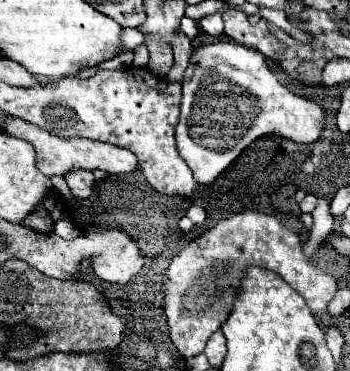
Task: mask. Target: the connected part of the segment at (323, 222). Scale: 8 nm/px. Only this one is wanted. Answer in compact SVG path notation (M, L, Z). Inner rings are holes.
M318 199L318 205L312 211L312 217L314 217L314 227L310 231L308 243L304 245L304 253L308 257L318 249L318 245L322 243L322 239L326 237L326 233L332 231L334 219L332 219L332 213L330 213L330 203L326 199Z

